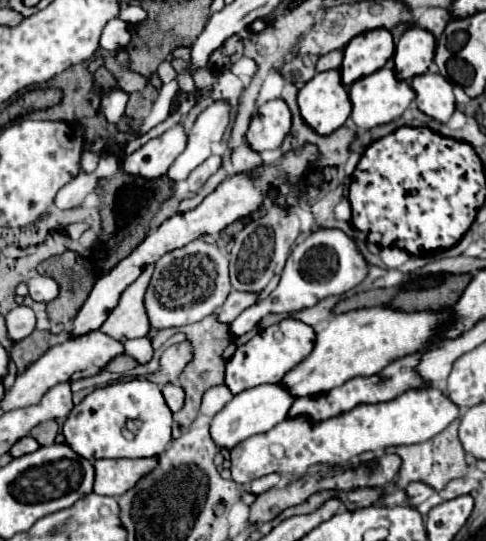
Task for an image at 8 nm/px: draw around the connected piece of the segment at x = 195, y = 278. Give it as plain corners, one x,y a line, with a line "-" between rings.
203,237
187,243
181,249
173,249
163,257
161,265
163,267
155,265
155,273
145,293
149,339
153,339
161,329
191,325
215,313
225,303
225,297
231,291
229,259
217,249
217,245
207,243

